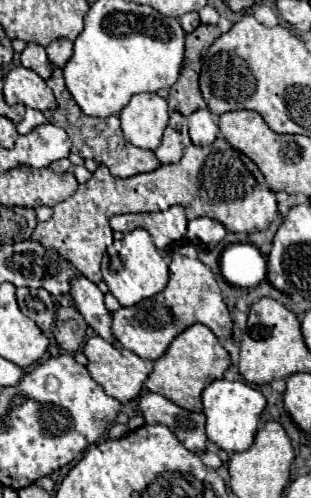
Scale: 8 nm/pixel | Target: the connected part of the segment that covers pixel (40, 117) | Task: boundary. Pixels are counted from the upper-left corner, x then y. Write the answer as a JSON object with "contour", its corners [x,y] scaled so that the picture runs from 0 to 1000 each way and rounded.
{"contour":[[[84,217],[77,241],[58,249],[58,269],[90,269],[90,265],[103,265],[109,257],[122,257],[122,253],[135,253],[135,249],[154,249],[148,233],[141,233],[129,221]]]}

